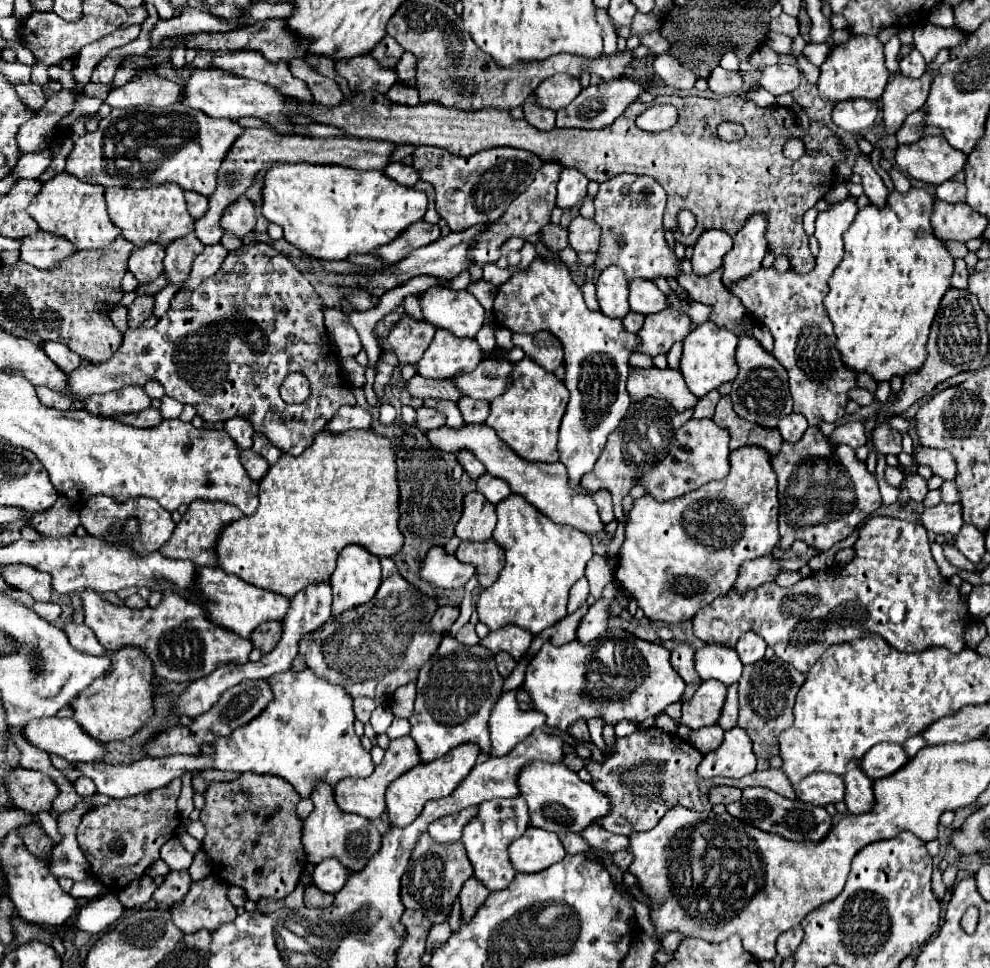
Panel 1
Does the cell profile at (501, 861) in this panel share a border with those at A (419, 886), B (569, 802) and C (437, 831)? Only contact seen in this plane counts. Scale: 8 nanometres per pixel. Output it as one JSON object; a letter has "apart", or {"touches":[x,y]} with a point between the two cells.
{"A":{"touches":[467,856]},"B":{"touches":[527,807]},"C":{"touches":[467,823]}}

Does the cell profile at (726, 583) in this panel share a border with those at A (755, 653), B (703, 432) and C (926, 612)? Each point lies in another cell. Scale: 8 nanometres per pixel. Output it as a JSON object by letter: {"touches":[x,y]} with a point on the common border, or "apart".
{"A":"apart","B":{"touches":[695,489]},"C":{"touches":[710,602]}}

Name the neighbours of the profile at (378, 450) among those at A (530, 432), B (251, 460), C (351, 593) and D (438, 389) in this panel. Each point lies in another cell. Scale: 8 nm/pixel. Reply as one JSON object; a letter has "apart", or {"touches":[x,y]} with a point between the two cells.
{"A":"apart","B":{"touches":[264,474]},"C":{"touches":[347,545]},"D":"apart"}

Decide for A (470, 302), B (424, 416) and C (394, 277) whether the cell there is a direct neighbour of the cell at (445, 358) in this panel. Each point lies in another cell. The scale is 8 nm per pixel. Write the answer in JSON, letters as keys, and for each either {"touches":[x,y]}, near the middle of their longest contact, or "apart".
{"A":{"touches":[454,334]},"B":"apart","C":"apart"}

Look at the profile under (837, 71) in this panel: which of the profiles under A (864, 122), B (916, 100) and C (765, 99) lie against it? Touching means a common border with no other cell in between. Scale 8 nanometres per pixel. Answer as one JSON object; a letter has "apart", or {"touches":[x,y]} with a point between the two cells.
{"A":{"touches":[857,98]},"B":{"touches":[884,89]},"C":"apart"}

